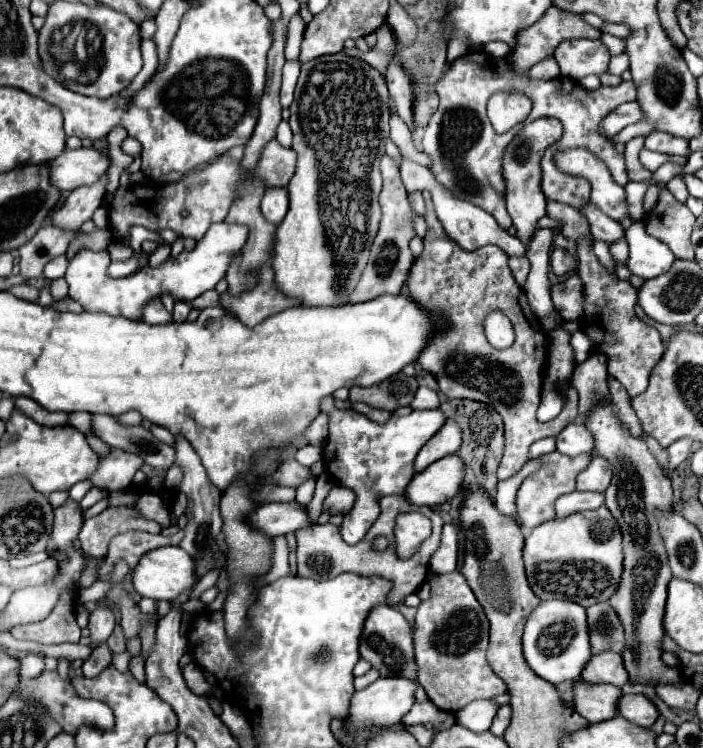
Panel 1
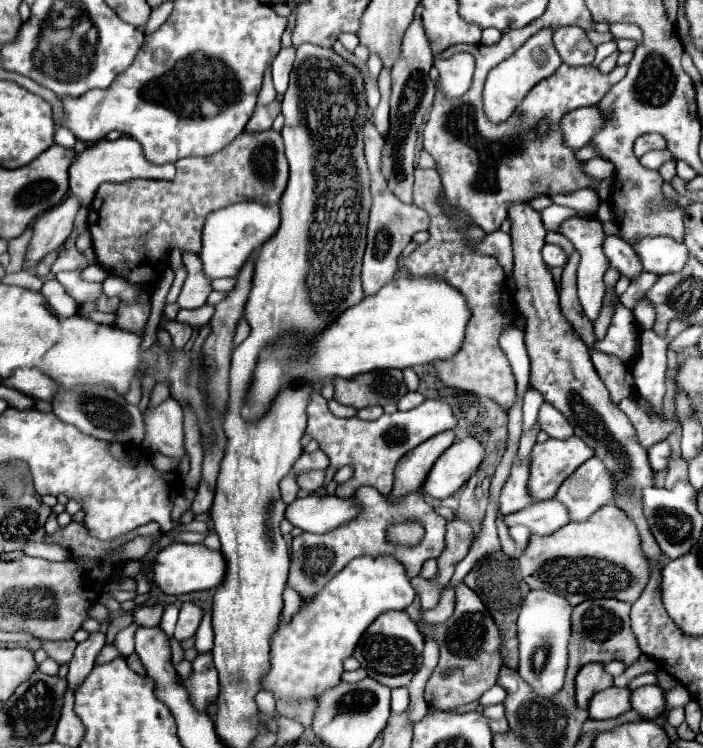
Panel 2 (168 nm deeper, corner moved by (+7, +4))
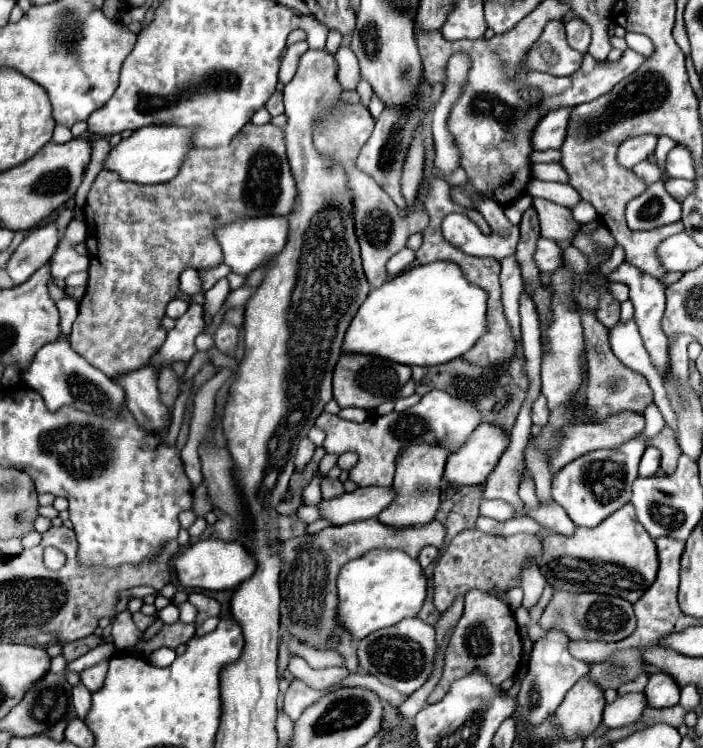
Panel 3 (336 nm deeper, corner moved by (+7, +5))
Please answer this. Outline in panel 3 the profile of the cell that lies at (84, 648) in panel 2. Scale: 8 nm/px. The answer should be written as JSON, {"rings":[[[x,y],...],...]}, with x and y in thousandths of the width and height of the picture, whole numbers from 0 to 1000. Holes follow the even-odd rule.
{"rings":[[[112,912],[104,920],[104,944],[107,944],[107,952],[112,960],[121,960],[121,955],[129,947],[129,925],[121,920],[118,912]]]}

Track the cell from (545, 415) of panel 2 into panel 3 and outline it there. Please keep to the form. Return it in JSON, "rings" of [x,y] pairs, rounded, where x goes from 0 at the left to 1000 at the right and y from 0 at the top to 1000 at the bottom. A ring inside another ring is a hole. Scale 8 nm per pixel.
{"rings":[[[767,529],[758,540],[758,567],[764,570],[778,570],[781,567],[781,545],[778,545],[778,535],[772,529]]]}

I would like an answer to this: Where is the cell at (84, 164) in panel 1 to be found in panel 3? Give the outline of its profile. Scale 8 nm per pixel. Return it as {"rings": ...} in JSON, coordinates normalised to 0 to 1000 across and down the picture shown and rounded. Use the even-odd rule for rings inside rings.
{"rings":[[[206,168],[192,174],[183,184],[175,184],[166,195],[161,195],[147,217],[147,225],[164,230],[175,243],[198,243],[198,246],[226,246],[243,241],[263,206],[272,201],[269,195],[269,174],[252,168]]]}

